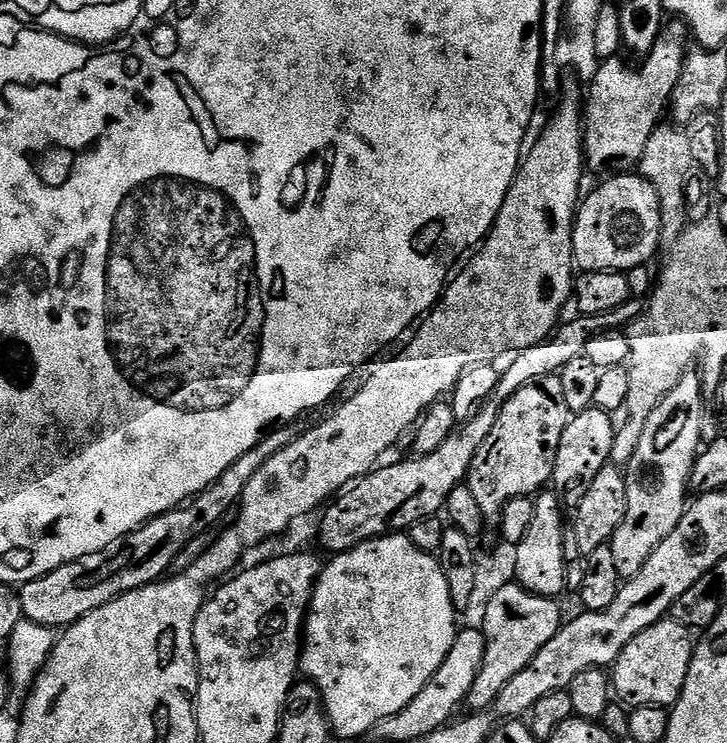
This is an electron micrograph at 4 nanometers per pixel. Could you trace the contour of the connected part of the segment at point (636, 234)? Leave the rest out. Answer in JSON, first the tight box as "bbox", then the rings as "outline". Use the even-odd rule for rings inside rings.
{"bbox":[572,174,660,273],"outline":[[[616,174],[605,184],[600,184],[592,193],[583,197],[572,228],[572,259],[577,269],[586,272],[629,273],[634,268],[647,265],[648,259],[660,244],[660,199],[656,187],[639,174]]]}

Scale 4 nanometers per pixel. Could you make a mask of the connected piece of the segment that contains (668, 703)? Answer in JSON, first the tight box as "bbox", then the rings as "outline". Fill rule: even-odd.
{"bbox":[610,619,693,709],"outline":[[[662,619],[642,630],[642,634],[638,634],[638,638],[634,638],[634,642],[630,642],[630,646],[618,654],[616,663],[611,665],[610,688],[615,699],[629,709],[671,709],[686,686],[693,651],[693,633],[674,619]]]}

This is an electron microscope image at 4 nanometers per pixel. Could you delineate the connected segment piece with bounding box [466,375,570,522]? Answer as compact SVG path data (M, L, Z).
M559 375L543 376L533 384L523 384L504 403L494 422L494 430L486 434L486 442L482 442L478 454L474 454L474 462L466 477L466 487L478 501L485 521L499 521L502 510L510 502L514 502L514 498L535 497L551 481L554 474L554 458L558 458L558 442L562 442L562 430L566 430L569 419L570 413L566 406L566 398L562 395Z

